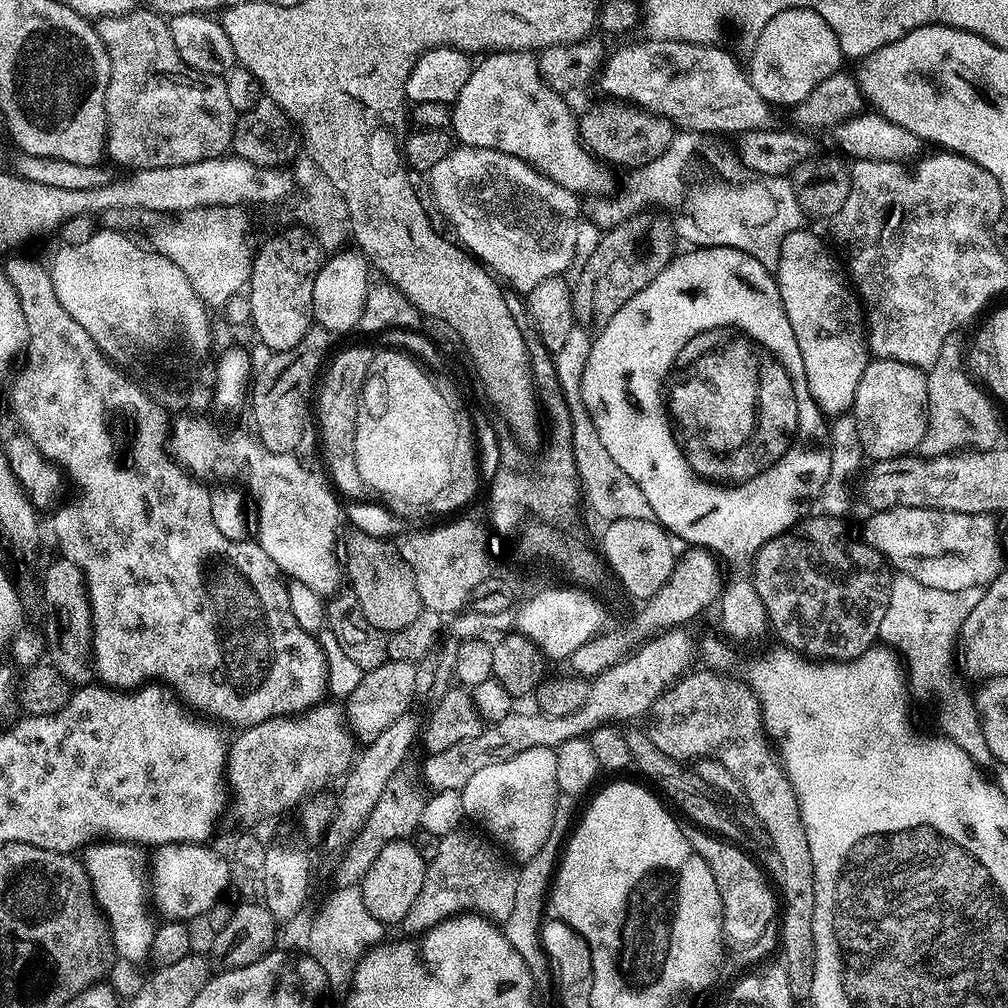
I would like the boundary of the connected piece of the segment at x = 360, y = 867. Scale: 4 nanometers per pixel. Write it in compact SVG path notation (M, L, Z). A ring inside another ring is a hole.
M407 760L388 780L378 803L368 817L367 824L349 845L346 852L349 855L343 860L338 874L340 882L358 884L364 879L374 860L378 858L378 853L383 846L390 841L411 839L420 828L422 810L425 809L427 797L428 792L422 777L421 765L418 762L414 763L413 760Z

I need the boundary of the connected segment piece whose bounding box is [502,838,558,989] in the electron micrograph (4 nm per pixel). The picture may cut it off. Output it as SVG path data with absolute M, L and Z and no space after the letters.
M548 839L544 846L528 861L522 864L516 877L516 889L514 890L514 910L510 910L510 918L502 921L504 937L522 954L522 962L530 970L532 983L537 989L553 987L554 973L549 965L547 953L541 944L541 925L546 920L546 901L550 896L550 885L554 879L554 869L558 864L558 848L556 852L556 840Z

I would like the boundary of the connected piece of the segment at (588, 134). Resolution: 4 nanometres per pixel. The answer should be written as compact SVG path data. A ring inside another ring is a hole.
M604 102L588 108L578 116L580 140L597 161L621 164L624 170L654 162L670 146L674 125L662 116L653 115L629 103Z

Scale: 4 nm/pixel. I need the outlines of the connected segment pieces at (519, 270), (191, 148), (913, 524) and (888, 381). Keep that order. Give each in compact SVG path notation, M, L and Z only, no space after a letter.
M467 146L453 147L450 154L446 154L446 158L442 158L442 162L437 162L429 172L426 173L427 187L432 187L432 196L436 199L436 204L440 207L440 212L446 219L452 223L452 228L456 231L455 239L471 255L475 256L481 264L487 266L509 289L513 289L520 294L526 294L530 290L534 290L534 286L538 286L538 282L546 282L547 279L555 276L564 276L567 268L571 264L575 265L577 259L575 256L575 247L577 245L578 226L582 221L582 204L578 199L577 193L566 190L562 186L558 186L548 176L543 176L537 172L532 165L526 163L525 160L519 160L517 156L511 156L505 152L499 152L493 148L469 148Z
M134 10L127 16L107 16L95 25L95 30L102 38L102 42L110 54L110 62L112 63L110 86L106 90L106 118L108 119L107 151L118 163L125 164L128 170L169 168L170 166L182 166L190 162L202 162L203 160L215 160L223 157L232 147L232 131L236 125L238 115L234 110L234 106L230 106L230 97L226 94L226 82L224 81L223 75L215 76L209 72L199 72L190 66L186 66L186 62L182 62L178 50L174 50L174 46L172 45L168 20L158 12L151 10L140 11Z
M887 508L885 512L872 512L864 524L863 543L866 543L888 561L897 573L934 586L934 590L966 590L984 588L1005 567L1004 552L1000 549L1000 536L989 513L958 514L937 508Z
M869 359L866 370L862 370L862 382L858 382L858 390L854 394L854 402L850 409L854 418L860 445L864 456L872 462L892 460L896 456L907 456L915 453L920 443L929 435L928 419L928 373L925 369L915 368L906 362L897 360Z

